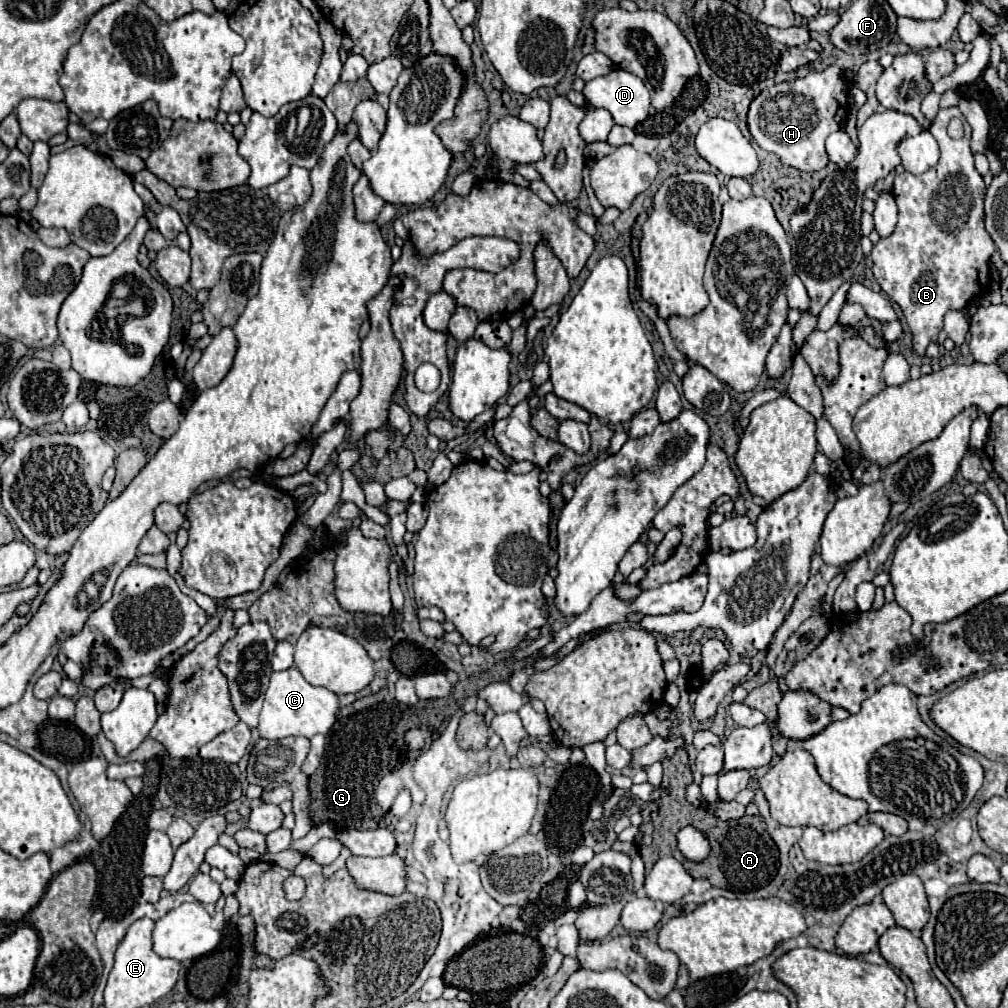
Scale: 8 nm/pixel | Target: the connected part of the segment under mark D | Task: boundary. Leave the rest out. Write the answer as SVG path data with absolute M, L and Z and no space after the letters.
M612 69L608 75L588 81L582 89L582 95L586 97L586 101L592 107L608 109L618 125L626 125L632 129L636 125L640 125L648 117L648 111L650 111L650 93L648 93L646 85L642 83L642 79L638 75L628 73L624 69Z

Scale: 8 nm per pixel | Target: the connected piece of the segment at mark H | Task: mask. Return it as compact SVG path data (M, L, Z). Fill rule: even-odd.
M836 65L808 73L802 79L776 83L752 99L746 127L764 151L776 153L786 165L800 171L820 171L828 165L824 141L830 133L842 127L842 121L848 115L846 91L848 87L842 79L842 71Z

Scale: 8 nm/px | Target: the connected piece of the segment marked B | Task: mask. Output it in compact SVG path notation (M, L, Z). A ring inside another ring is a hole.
M958 107L940 109L928 131L940 145L940 161L922 175L910 175L906 171L896 175L892 195L898 205L898 225L890 237L874 243L870 253L872 275L882 291L900 305L912 331L912 349L920 357L924 357L926 347L936 341L938 333L944 327L944 315L948 311L962 309L986 293L990 283L990 257L996 251L994 243L990 243L990 235L986 235L984 229L986 185L982 175L974 167L974 155L970 151L970 125L966 117L958 111ZM952 117L958 117L964 123L964 137L958 141L950 139L946 133L946 125Z

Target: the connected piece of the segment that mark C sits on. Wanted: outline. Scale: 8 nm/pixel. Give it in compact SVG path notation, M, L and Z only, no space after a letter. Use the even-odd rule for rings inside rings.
M296 667L272 673L270 687L266 691L266 701L260 713L260 737L264 739L284 739L290 735L312 737L316 733L328 733L334 725L338 711L338 697L326 687L310 685Z

